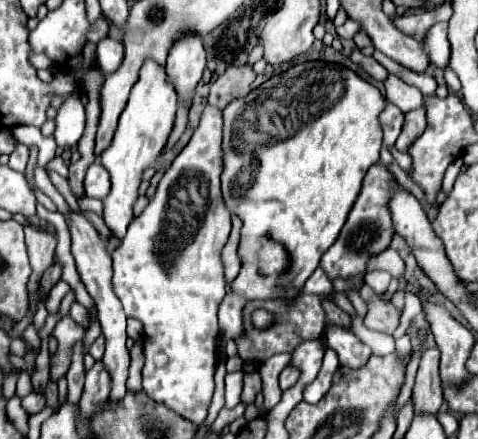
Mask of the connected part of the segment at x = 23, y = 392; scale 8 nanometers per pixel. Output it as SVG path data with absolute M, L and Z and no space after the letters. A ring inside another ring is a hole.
M20 371L16 384L16 395L24 398L24 396L27 396L31 391L33 391L33 388L29 374L26 371Z

